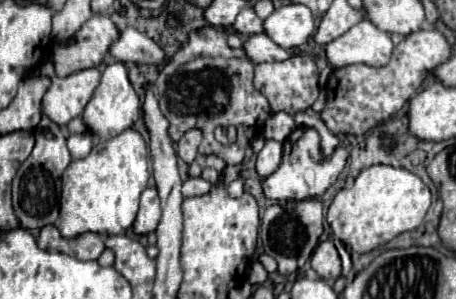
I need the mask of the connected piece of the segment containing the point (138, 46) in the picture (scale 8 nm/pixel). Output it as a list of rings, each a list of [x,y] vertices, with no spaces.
[[[126,26],[124,30],[120,30],[118,40],[110,44],[110,54],[118,62],[140,62],[140,64],[164,62],[164,50],[154,40],[150,40],[148,36],[144,36],[132,26]]]

